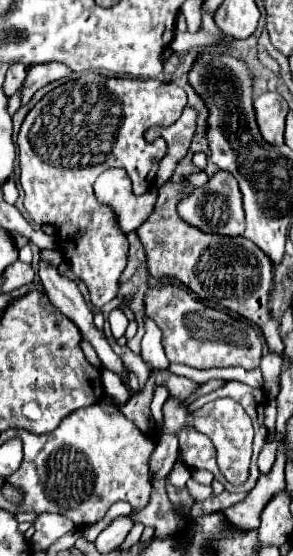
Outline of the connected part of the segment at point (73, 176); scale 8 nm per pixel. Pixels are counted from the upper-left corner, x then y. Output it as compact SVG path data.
M85 73L75 81L67 81L57 89L49 91L25 117L17 147L19 147L19 169L21 187L25 191L25 211L37 225L59 225L57 241L63 259L69 263L75 279L83 281L91 293L95 307L103 307L119 293L119 277L127 265L127 237L117 223L115 211L101 205L93 193L93 183L101 171L109 167L123 167L131 181L133 193L145 193L153 181L159 161L167 151L167 143L159 137L155 141L145 139L145 131L151 127L173 125L183 107L187 105L187 93L175 83L163 83L159 79L121 79L113 77L105 81L105 75Z

